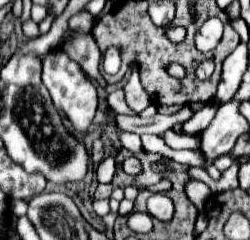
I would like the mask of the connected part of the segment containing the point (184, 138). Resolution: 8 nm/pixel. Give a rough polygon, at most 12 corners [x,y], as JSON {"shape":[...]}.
{"shape":[[166,131],[172,149],[200,149],[200,133],[182,135]]}

